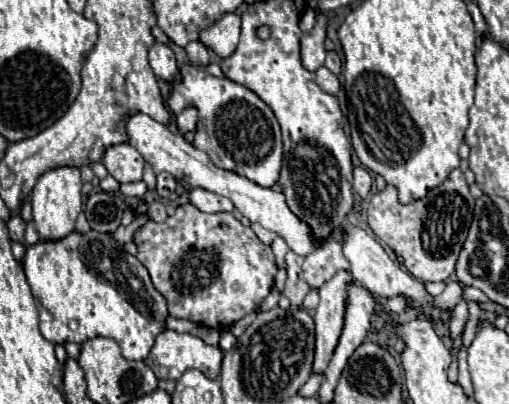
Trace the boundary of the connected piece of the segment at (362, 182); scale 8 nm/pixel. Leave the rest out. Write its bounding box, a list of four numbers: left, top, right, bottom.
[353,168,371,198]

